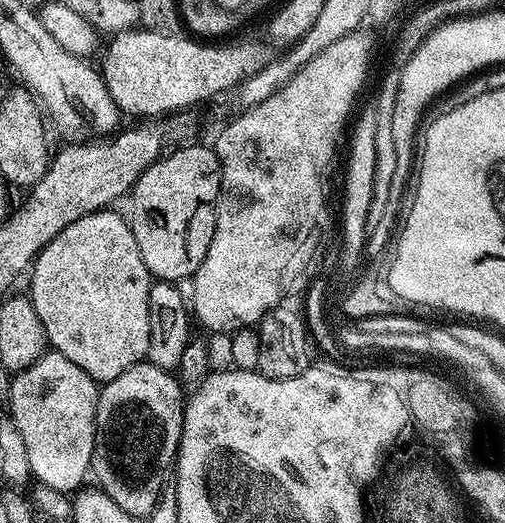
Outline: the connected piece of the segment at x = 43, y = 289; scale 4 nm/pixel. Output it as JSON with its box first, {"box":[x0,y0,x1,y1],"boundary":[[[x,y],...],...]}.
{"box":[28,208,152,383],"boundary":[[[109,208],[100,209],[96,213],[89,213],[76,219],[76,223],[68,223],[68,227],[64,227],[64,231],[60,231],[60,235],[56,235],[56,239],[52,239],[46,244],[42,252],[38,254],[28,277],[28,282],[30,281],[28,296],[30,302],[36,307],[36,315],[40,315],[40,323],[44,323],[46,339],[52,346],[53,352],[63,353],[68,359],[72,359],[72,363],[76,363],[76,367],[80,367],[80,371],[84,371],[92,380],[99,383],[116,379],[116,375],[124,375],[124,371],[128,371],[128,367],[146,360],[148,327],[150,326],[148,319],[148,291],[152,284],[150,272],[148,267],[144,267],[144,259],[140,259],[140,247],[136,247],[136,235],[132,235],[129,220],[123,214],[121,217],[118,213],[110,212],[114,211]]]}

